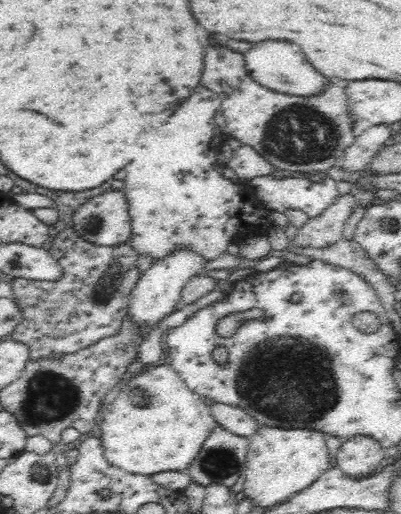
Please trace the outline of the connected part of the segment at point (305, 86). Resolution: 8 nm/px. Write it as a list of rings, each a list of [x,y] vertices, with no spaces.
[[[267,39],[267,41],[253,43],[251,49],[244,53],[244,60],[247,71],[255,80],[270,88],[279,89],[281,92],[301,96],[313,95],[322,88],[325,81],[325,77],[319,75],[307,63],[303,51],[295,43],[291,43],[291,41]]]

